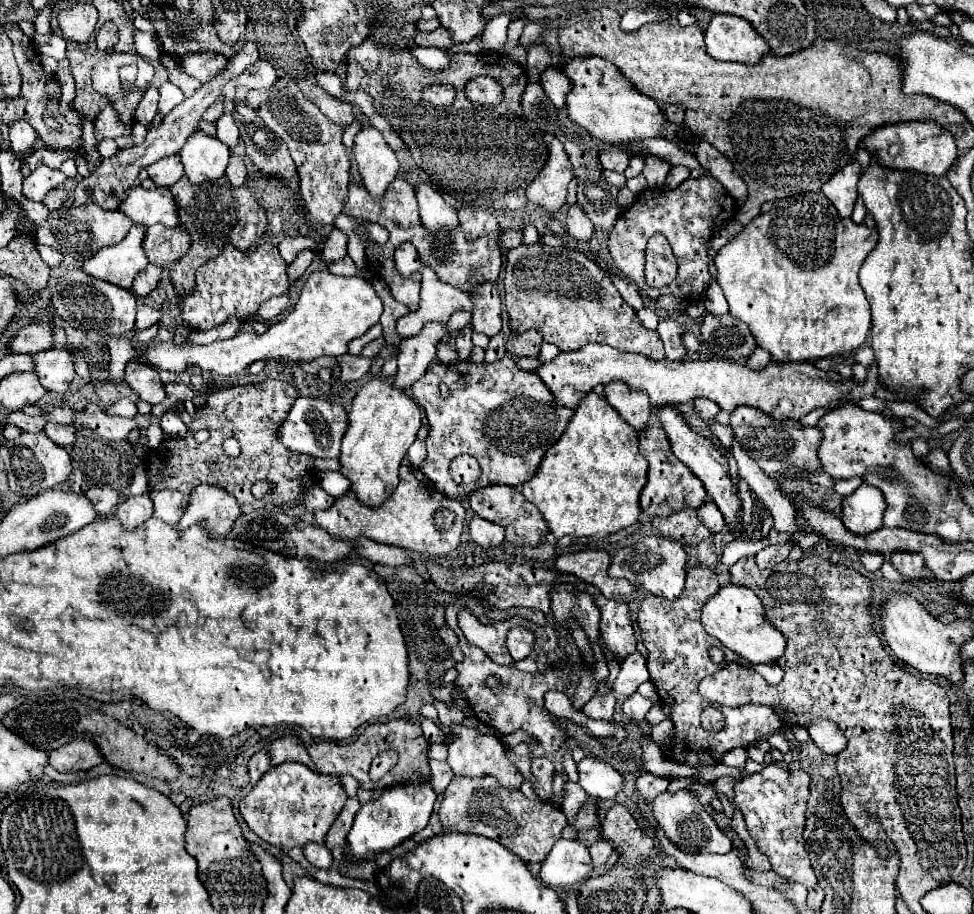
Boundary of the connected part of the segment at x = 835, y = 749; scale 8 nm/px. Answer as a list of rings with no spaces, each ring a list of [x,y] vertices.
[[[813,719],[813,721],[809,721],[807,731],[809,731],[813,743],[827,755],[837,755],[847,745],[847,739],[841,733],[841,729],[829,719]]]

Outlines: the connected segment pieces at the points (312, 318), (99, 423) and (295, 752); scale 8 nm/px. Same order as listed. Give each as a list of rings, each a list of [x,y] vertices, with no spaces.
[[[329,271],[311,273],[305,281],[299,301],[295,309],[281,319],[279,323],[271,325],[263,335],[257,333],[239,333],[227,341],[215,341],[211,345],[157,345],[145,353],[137,353],[135,359],[147,361],[153,367],[167,369],[173,373],[185,371],[189,365],[199,365],[201,369],[211,371],[219,377],[229,377],[233,373],[241,373],[257,359],[271,359],[283,357],[291,361],[313,361],[321,355],[339,357],[347,353],[349,341],[361,337],[369,331],[383,313],[383,303],[375,293],[373,285],[361,277],[341,277]]]
[[[95,403],[87,405],[83,411],[75,411],[67,405],[61,405],[53,411],[53,415],[55,421],[63,425],[75,425],[75,429],[91,429],[93,433],[97,433],[101,439],[107,441],[123,441],[127,439],[133,427],[147,429],[151,421],[151,415],[137,415],[135,421],[123,417],[109,417]]]
[[[289,735],[289,737],[281,737],[277,739],[271,747],[269,747],[269,753],[271,753],[271,765],[281,765],[285,761],[297,761],[297,763],[303,763],[307,765],[309,769],[315,771],[315,763],[313,759],[309,757],[303,741],[295,735]]]

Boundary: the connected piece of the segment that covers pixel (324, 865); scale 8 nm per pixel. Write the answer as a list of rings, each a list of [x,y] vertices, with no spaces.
[[[307,843],[303,847],[305,857],[311,865],[319,867],[319,869],[329,869],[333,865],[333,855],[325,845],[317,845],[317,843]]]

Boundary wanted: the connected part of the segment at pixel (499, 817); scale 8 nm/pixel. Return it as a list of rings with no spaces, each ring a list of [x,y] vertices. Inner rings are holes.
[[[453,777],[445,789],[439,817],[445,831],[489,837],[519,855],[523,861],[539,863],[547,857],[555,841],[561,839],[565,827],[573,827],[575,831],[591,831],[597,825],[597,805],[595,799],[589,797],[579,813],[569,821],[563,809],[553,805],[553,801],[543,801],[539,797],[531,801],[519,789],[505,789],[503,785],[497,785],[493,777]]]

